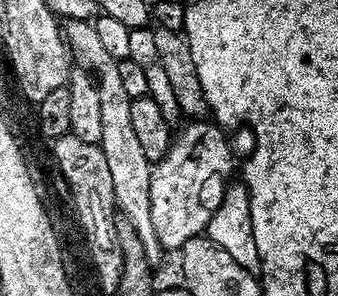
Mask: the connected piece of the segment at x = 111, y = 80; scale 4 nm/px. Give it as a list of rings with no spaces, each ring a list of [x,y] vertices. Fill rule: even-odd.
[[[69,19],[63,24],[62,31],[75,62],[77,59],[82,66],[92,70],[90,75],[98,89],[98,98],[102,101],[102,137],[99,144],[102,153],[106,153],[106,166],[110,168],[110,177],[114,180],[115,206],[123,218],[134,225],[134,233],[138,233],[138,241],[142,241],[142,249],[146,249],[149,264],[156,265],[162,256],[162,248],[158,245],[158,237],[154,237],[154,225],[150,222],[150,177],[153,164],[149,163],[146,153],[142,153],[138,137],[130,126],[130,105],[133,100],[118,78],[118,61],[110,57],[110,52],[102,45],[91,22]]]

